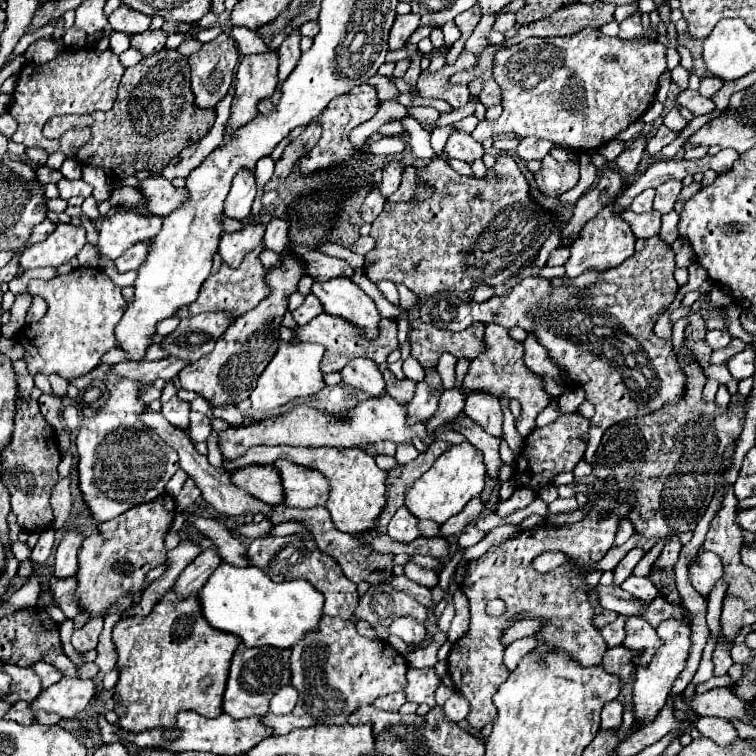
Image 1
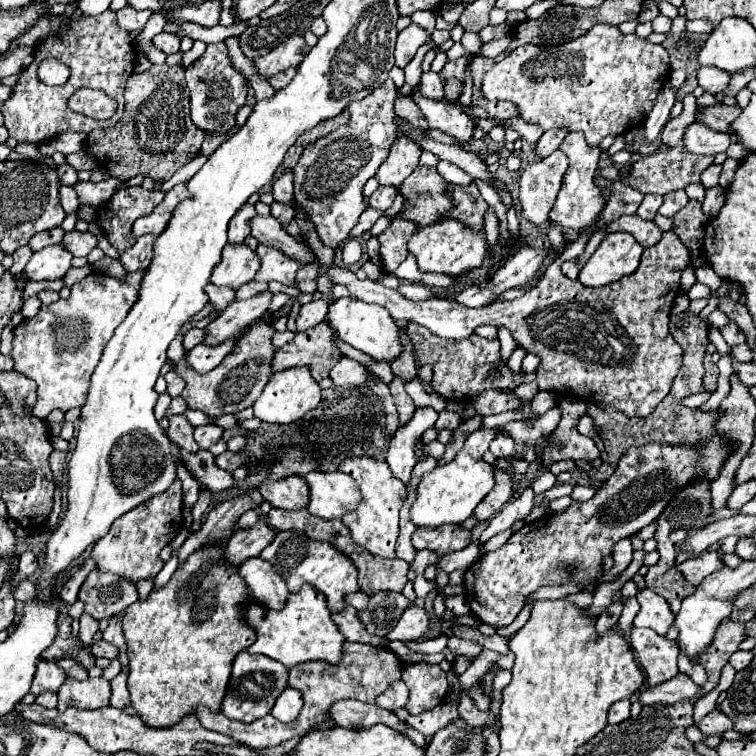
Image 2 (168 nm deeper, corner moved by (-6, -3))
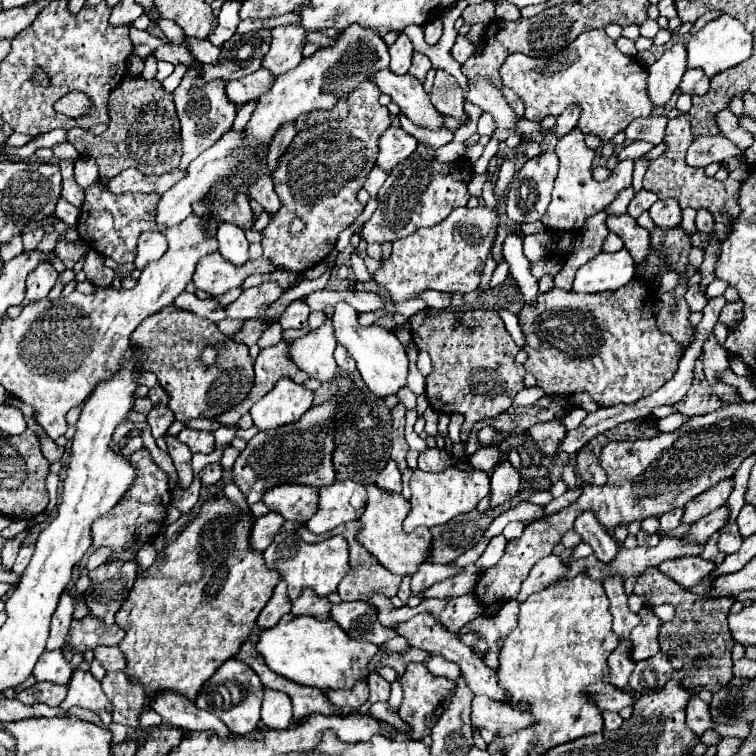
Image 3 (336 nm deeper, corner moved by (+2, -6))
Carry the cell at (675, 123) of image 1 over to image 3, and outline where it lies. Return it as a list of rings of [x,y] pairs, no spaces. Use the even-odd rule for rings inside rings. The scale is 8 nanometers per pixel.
[[[697,136],[687,150],[687,164],[695,168],[705,168],[711,162],[725,162],[727,158],[745,158],[745,152],[739,150],[725,136]]]

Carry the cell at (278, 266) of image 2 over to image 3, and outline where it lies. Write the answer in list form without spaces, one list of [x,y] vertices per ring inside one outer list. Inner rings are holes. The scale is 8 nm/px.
[[[365,80],[347,96],[349,116],[345,120],[305,128],[279,156],[271,176],[281,208],[263,230],[263,256],[275,266],[305,272],[323,262],[335,248],[339,234],[363,212],[365,206],[357,200],[357,192],[377,160],[379,136],[391,126],[389,112],[379,104],[379,96],[379,88]],[[291,230],[299,230],[299,236],[293,236]]]

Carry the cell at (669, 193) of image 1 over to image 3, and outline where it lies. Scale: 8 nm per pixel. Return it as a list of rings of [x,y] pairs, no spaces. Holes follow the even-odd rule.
[[[657,200],[649,208],[649,214],[659,228],[675,228],[681,224],[681,208],[675,200]]]

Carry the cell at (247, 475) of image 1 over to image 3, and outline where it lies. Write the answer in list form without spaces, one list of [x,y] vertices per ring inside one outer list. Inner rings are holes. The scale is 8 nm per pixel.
[[[283,484],[265,492],[263,502],[271,512],[281,514],[285,520],[305,524],[317,506],[317,488],[299,486],[299,484]]]

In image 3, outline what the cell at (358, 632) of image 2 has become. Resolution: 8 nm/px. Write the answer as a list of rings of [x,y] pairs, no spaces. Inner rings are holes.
[[[307,588],[307,592],[303,592],[303,596],[299,596],[299,600],[291,602],[291,614],[293,616],[307,614],[317,620],[327,620],[331,606],[333,604],[327,598],[319,598],[319,596],[315,596],[315,592],[311,592]]]

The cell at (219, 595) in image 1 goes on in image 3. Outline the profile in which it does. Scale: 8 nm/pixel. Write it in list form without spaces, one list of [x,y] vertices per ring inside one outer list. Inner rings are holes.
[[[285,614],[277,626],[271,630],[261,630],[259,634],[261,636],[255,648],[273,672],[323,692],[335,688],[351,688],[359,680],[365,680],[369,676],[367,664],[377,654],[375,644],[349,638],[333,620],[323,622],[311,616]]]

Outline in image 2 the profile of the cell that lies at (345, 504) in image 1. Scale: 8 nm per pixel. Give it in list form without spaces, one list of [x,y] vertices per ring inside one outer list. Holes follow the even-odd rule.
[[[361,455],[361,457],[347,457],[341,465],[339,471],[351,475],[361,491],[361,501],[359,507],[343,515],[343,523],[351,531],[351,539],[365,547],[369,553],[379,555],[379,557],[395,557],[395,539],[399,531],[399,509],[405,499],[405,485],[399,481],[389,465],[385,461],[377,461],[373,457]]]

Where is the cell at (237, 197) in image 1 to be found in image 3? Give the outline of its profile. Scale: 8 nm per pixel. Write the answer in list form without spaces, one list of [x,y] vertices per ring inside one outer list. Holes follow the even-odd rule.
[[[221,224],[217,232],[219,240],[219,254],[235,266],[243,266],[249,260],[249,242],[243,230],[235,224]]]

